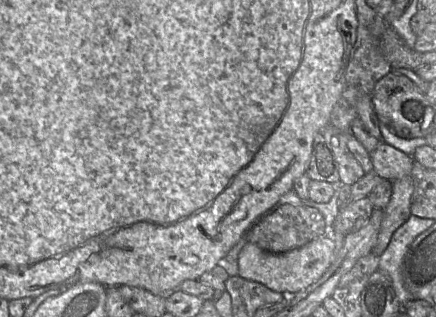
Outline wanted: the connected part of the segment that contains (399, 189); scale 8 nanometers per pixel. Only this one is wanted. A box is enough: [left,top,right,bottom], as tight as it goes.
[372,176,413,257]

